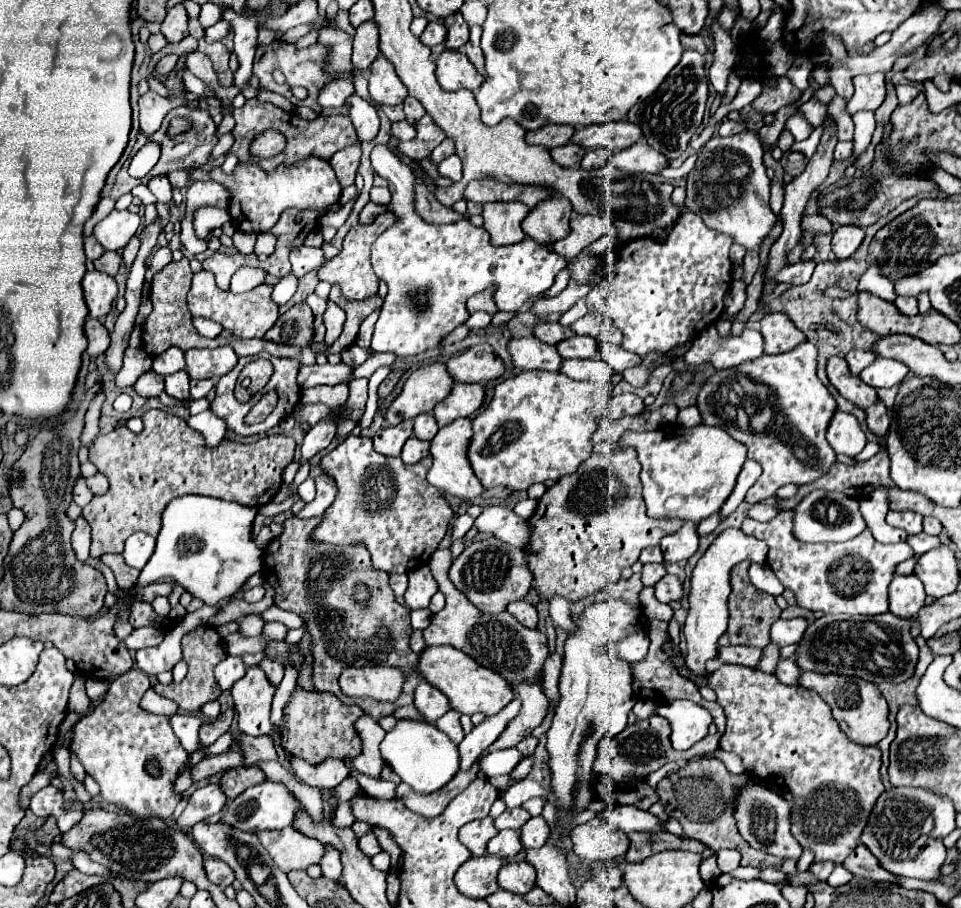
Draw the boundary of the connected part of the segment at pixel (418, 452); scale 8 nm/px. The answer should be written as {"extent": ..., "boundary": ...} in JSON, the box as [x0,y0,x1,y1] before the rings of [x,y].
{"extent":[401,437,429,465],"boundary":[[[409,437],[403,451],[401,451],[401,459],[409,465],[421,461],[425,455],[429,453],[429,443],[427,441],[421,441],[417,437]]]}

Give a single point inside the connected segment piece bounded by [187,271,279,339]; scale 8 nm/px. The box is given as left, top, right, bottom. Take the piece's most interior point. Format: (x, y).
(250, 314)

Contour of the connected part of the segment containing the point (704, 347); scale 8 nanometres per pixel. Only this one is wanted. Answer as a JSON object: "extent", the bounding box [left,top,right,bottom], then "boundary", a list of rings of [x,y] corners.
{"extent":[687,325,763,369],"boundary":[[[713,325],[703,329],[703,333],[693,341],[687,351],[687,365],[701,365],[705,361],[713,363],[717,369],[729,369],[763,355],[763,335],[755,327],[747,327],[739,337],[719,337]]]}

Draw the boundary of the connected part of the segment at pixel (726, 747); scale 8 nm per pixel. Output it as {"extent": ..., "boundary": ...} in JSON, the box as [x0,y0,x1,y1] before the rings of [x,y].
{"extent":[709,665,883,863],"boundary":[[[721,665],[719,671],[709,675],[709,687],[715,691],[717,695],[717,703],[725,709],[727,715],[727,729],[719,741],[719,747],[723,751],[733,751],[741,757],[745,773],[751,775],[753,779],[759,779],[763,783],[769,783],[771,787],[779,787],[779,789],[787,789],[793,795],[793,807],[791,807],[791,835],[803,845],[803,849],[813,851],[815,853],[815,861],[827,861],[831,859],[833,863],[843,863],[847,859],[847,855],[853,853],[853,849],[859,845],[861,833],[867,825],[867,817],[871,815],[871,809],[877,801],[877,797],[883,793],[883,783],[879,777],[879,767],[881,767],[881,751],[879,747],[865,747],[859,743],[853,743],[841,729],[839,723],[835,721],[835,717],[831,715],[829,705],[815,693],[815,691],[807,691],[805,687],[799,685],[783,685],[779,683],[771,673],[763,673],[759,669],[751,669],[751,667],[743,667],[743,665]]]}

